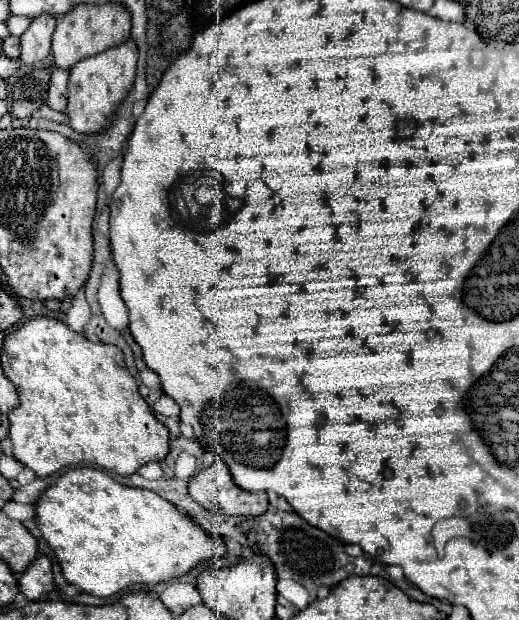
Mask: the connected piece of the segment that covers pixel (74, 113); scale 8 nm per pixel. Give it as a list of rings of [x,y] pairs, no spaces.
[[[128,37],[120,45],[110,47],[110,51],[102,51],[98,55],[86,57],[70,69],[66,115],[70,117],[70,125],[72,125],[74,131],[78,131],[78,133],[98,133],[100,129],[106,127],[108,115],[112,115],[116,111],[118,103],[132,89],[136,59],[138,59],[136,41],[132,37]]]

